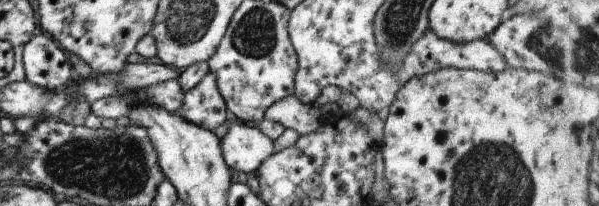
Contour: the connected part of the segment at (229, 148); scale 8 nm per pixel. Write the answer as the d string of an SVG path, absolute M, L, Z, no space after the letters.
M236 120L220 139L223 158L229 168L239 172L256 171L273 152L273 141L258 125Z

